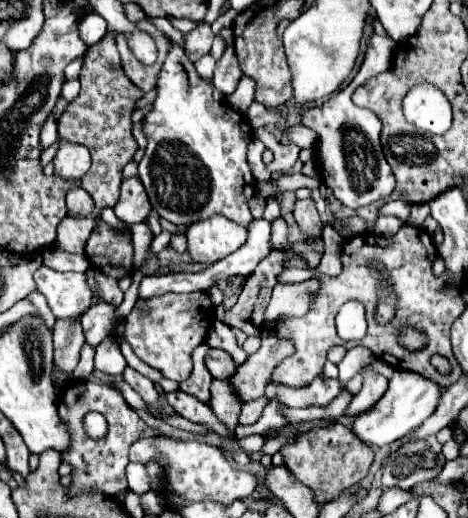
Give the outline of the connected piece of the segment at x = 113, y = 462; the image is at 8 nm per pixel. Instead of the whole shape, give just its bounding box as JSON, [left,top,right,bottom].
[58,380,164,496]

